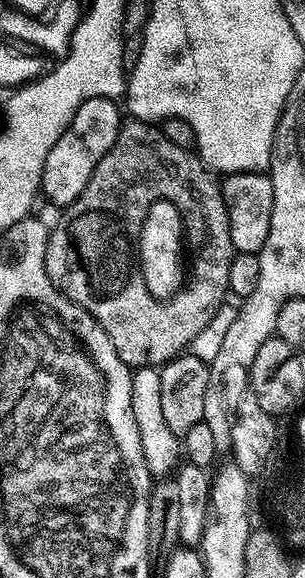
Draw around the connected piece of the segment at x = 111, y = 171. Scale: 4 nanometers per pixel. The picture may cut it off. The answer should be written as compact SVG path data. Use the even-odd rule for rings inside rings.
M134 117L128 120L120 126L113 149L97 161L97 169L93 169L89 185L81 189L81 197L60 214L63 216L59 224L50 228L45 267L55 288L81 305L81 309L90 313L101 329L105 329L113 341L113 349L117 349L126 367L160 368L175 356L184 354L190 348L187 346L214 321L223 298L228 298L229 265L233 265L237 252L233 237L229 237L229 213L225 209L223 189L216 172L194 150L186 151L181 149L181 145L173 145L155 123L145 123ZM157 199L178 203L185 220L186 246L203 255L211 255L211 259L199 259L192 267L190 264L189 278L169 301L158 299L149 291L143 268L139 265L139 234L149 209Z

